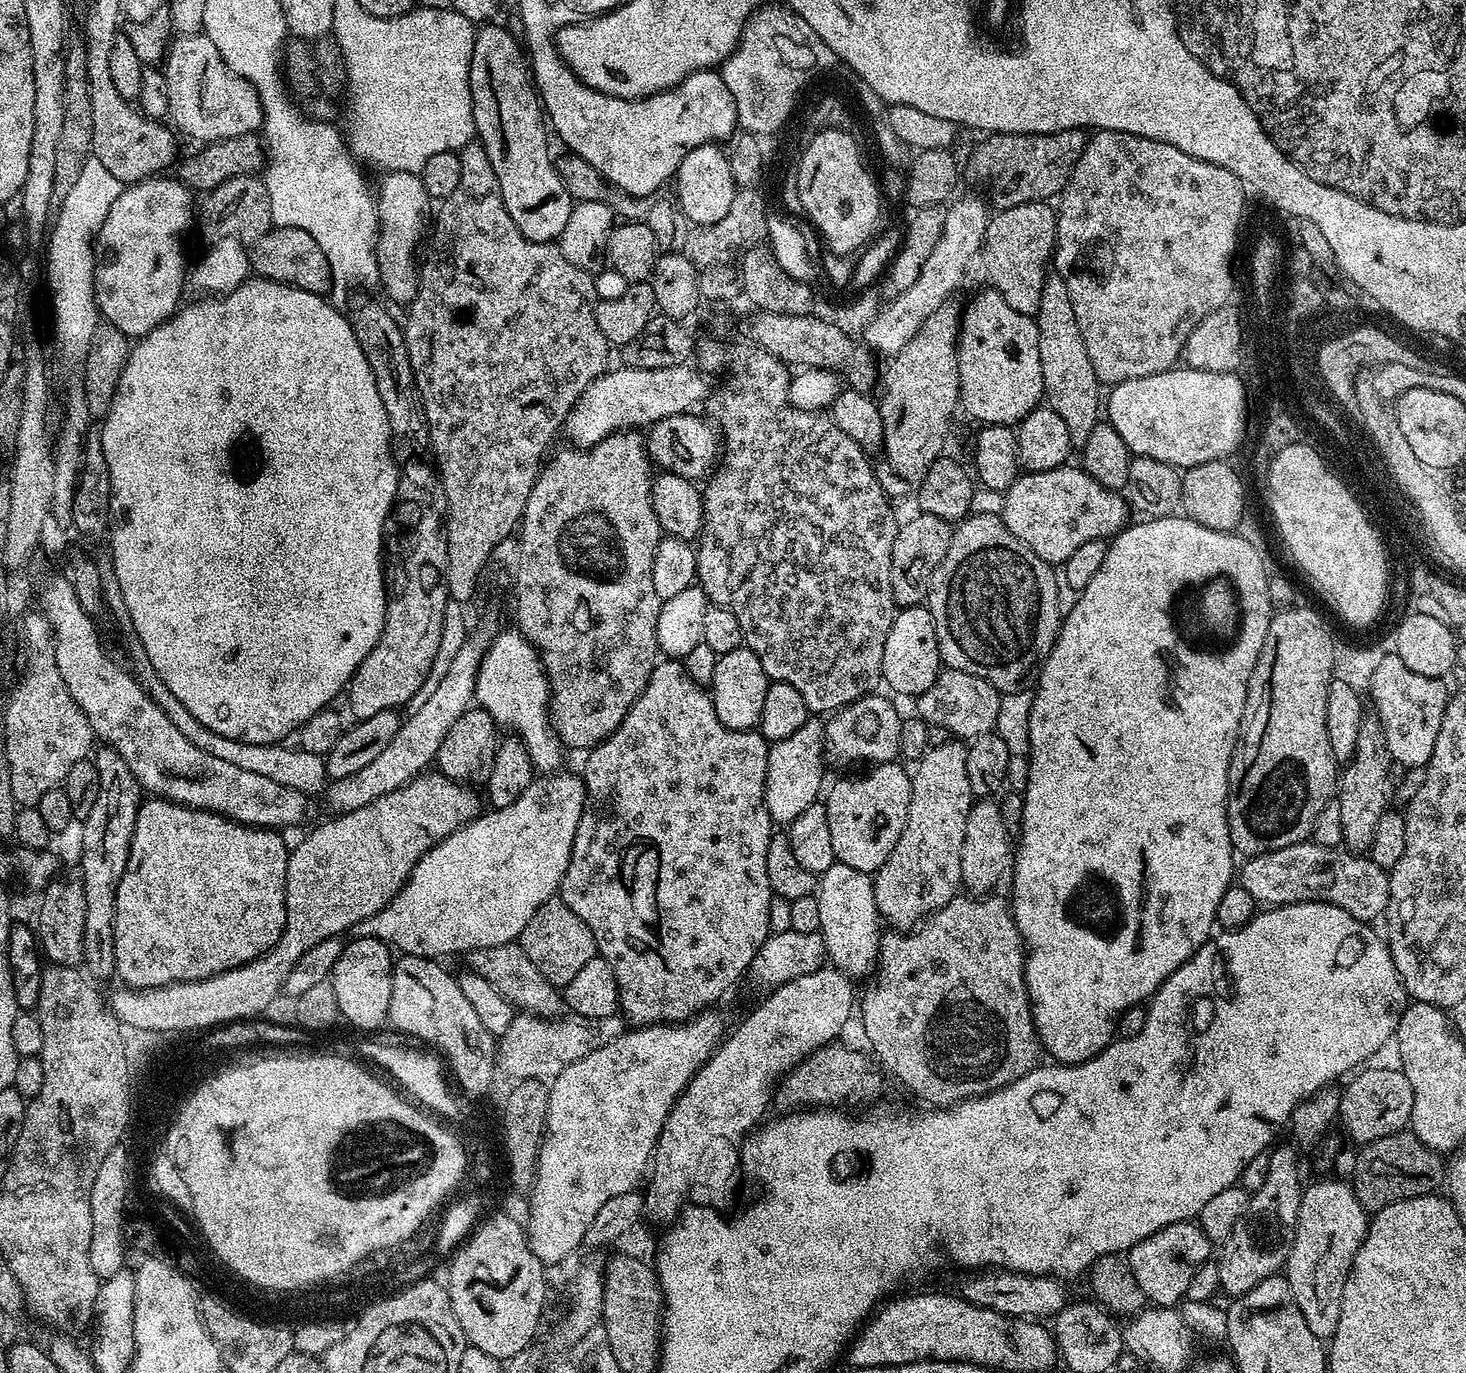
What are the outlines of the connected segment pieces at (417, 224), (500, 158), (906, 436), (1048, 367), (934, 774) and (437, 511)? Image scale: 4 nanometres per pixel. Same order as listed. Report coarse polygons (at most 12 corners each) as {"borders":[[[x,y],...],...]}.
{"borders":[[[388,172],[376,261],[392,300],[411,305],[430,198],[414,172]],[[504,28],[476,34],[476,136],[528,240],[574,201],[548,153],[530,68]],[[961,309],[887,361],[883,475],[919,486],[960,398]],[[1065,280],[1035,316],[1044,400],[1082,450],[1100,390]],[[967,747],[928,772],[874,873],[877,910],[912,930],[961,891],[974,797]],[[399,469],[418,507],[402,590],[349,681],[357,719],[407,705],[442,650],[448,499]]]}

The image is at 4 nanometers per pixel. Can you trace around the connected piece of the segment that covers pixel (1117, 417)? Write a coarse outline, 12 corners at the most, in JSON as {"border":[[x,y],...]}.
{"border":[[1176,366],[1115,385],[1107,423],[1177,470],[1240,444],[1229,372]]}

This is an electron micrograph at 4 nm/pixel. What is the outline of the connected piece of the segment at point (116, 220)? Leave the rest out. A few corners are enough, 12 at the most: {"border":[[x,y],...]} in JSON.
{"border":[[125,187],[100,227],[98,311],[142,337],[181,303],[194,196]]}

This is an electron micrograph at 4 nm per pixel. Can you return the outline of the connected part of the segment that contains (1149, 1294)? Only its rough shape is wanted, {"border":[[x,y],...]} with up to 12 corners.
{"border":[[1199,1223],[1168,1224],[1126,1253],[1145,1301],[1187,1297],[1214,1251]]}

